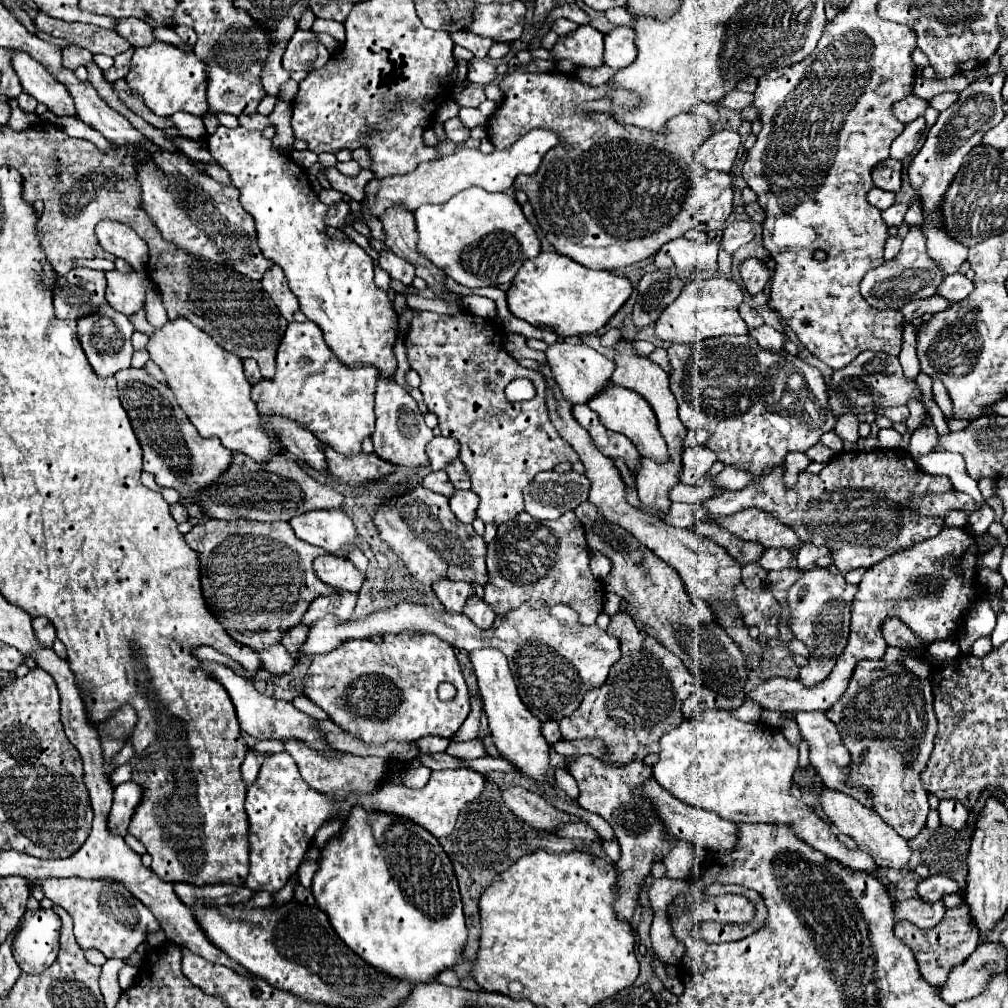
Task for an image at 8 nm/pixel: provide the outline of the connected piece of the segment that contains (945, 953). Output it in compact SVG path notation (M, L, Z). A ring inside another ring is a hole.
M966 904L946 910L946 916L940 922L940 926L934 926L930 930L922 930L922 928L910 924L908 920L896 922L896 936L912 948L916 962L920 966L922 978L934 988L942 988L946 984L952 968L960 966L972 954L972 950L976 950L976 946L978 946L978 930L974 930L974 926L970 926L970 916L966 914Z

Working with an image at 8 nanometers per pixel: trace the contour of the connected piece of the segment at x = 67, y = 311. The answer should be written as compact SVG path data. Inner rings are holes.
M74 268L66 278L56 280L54 310L58 318L80 320L108 306L104 298L106 278L102 270Z

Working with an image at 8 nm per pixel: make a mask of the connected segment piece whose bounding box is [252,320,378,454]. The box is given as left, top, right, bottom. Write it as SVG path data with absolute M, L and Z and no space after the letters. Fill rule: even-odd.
M290 322L284 340L276 354L276 376L262 380L252 388L252 400L262 416L266 430L266 418L270 414L282 414L296 420L314 432L320 442L330 444L342 454L360 452L362 440L374 432L374 386L378 368L344 366L336 354L324 342L322 330L314 322Z

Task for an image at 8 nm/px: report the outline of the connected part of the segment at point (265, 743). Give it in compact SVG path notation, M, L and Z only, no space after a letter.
M260 740L260 742L256 742L250 750L268 754L268 752L280 752L280 750L284 750L284 746L282 746L280 740Z

